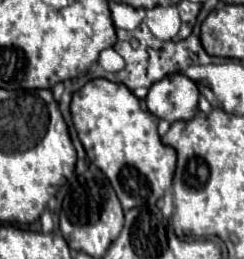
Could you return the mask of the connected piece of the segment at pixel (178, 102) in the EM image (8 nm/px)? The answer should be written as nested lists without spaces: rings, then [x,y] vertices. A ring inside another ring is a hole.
[[[175,73],[159,79],[159,83],[153,83],[145,103],[157,119],[167,119],[173,123],[189,121],[197,113],[197,99],[197,85],[187,75]]]

